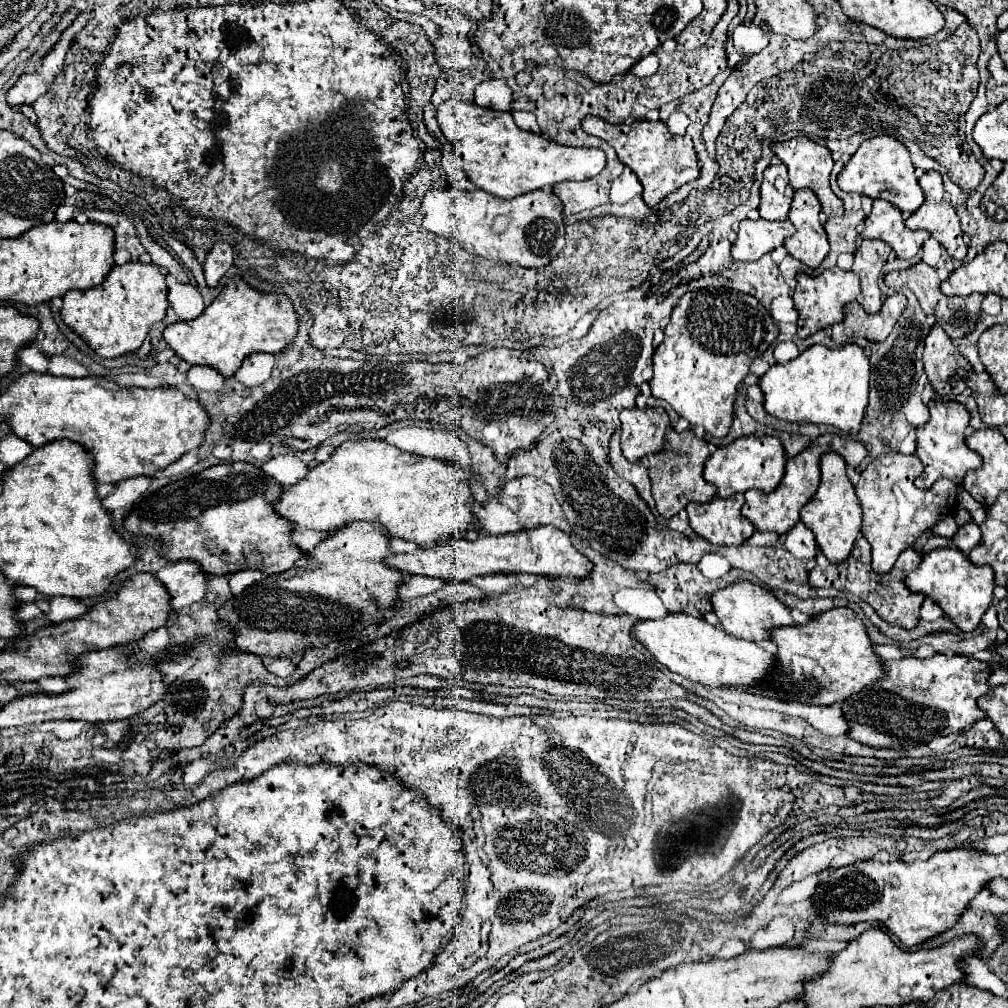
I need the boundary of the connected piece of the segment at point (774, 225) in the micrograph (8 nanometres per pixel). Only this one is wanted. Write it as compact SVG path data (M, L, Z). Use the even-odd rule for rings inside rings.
M743 220L737 230L737 240L733 244L731 256L741 262L755 262L763 254L783 246L785 238L791 234L791 222L767 222L759 220Z

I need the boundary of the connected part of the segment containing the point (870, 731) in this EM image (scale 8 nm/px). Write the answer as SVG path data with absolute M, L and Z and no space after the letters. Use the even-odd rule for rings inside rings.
M935 654L925 660L915 656L889 660L883 666L887 670L883 680L843 702L843 714L851 726L849 736L857 742L875 748L927 744L935 736L961 732L985 716L977 706L977 698L991 690L987 684L991 670L981 660Z

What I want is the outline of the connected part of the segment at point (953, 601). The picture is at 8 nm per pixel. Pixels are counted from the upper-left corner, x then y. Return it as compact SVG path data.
M939 548L929 552L915 572L909 572L905 586L921 592L941 606L945 616L963 632L973 632L987 608L993 604L993 572L991 566L975 566L957 548Z

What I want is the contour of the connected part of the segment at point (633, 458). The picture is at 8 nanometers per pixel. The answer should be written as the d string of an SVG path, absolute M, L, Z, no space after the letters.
M629 408L621 412L621 450L629 462L637 462L651 452L659 452L669 428L663 408Z

